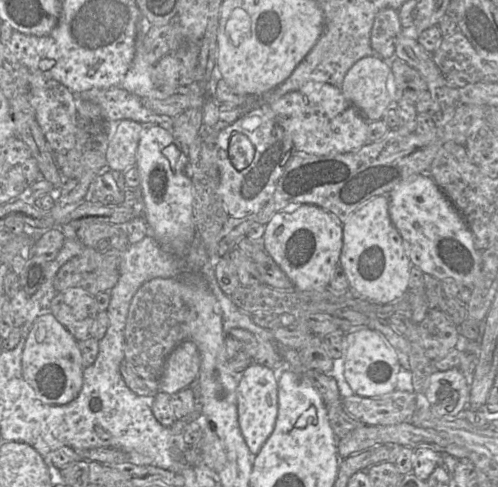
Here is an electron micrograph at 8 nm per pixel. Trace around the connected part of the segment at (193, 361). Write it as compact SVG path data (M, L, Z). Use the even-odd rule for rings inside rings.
M192 340L181 342L166 359L158 390L173 395L192 387L198 377L201 357L198 347Z

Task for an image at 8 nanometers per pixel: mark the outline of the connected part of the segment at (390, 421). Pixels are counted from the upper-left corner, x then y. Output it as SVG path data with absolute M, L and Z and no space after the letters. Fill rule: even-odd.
M401 390L374 397L353 394L342 398L342 406L365 425L395 425L411 421L416 410L415 396L415 392Z

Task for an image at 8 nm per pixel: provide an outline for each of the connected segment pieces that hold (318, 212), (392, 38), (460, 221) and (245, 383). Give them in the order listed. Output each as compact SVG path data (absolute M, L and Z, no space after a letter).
M311 204L292 206L291 211L276 212L264 225L262 248L286 274L295 289L301 291L326 289L339 264L343 244L343 224L319 206Z
M381 9L375 16L370 32L370 42L375 55L383 60L395 57L395 45L402 30L398 11Z
M428 173L413 176L389 195L389 216L411 261L423 273L440 281L453 280L472 287L482 267L482 252L476 248L466 221Z
M252 363L242 373L237 385L238 424L249 451L257 455L272 434L278 412L278 375L283 368L272 370L263 365Z

